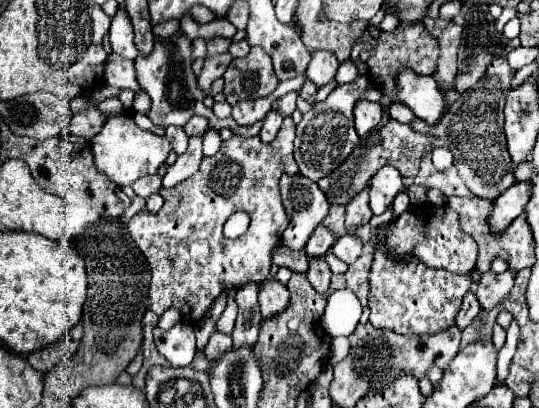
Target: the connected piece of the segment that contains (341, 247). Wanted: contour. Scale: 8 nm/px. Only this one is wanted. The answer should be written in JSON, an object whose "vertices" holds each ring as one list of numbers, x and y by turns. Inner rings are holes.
{"vertices":[[349,235,339,237,339,239,335,241,335,245,333,245,333,253,335,253,343,263,347,263,347,265,351,265,351,263,357,261,357,257,361,255,361,249,363,249,361,239,349,237]]}

